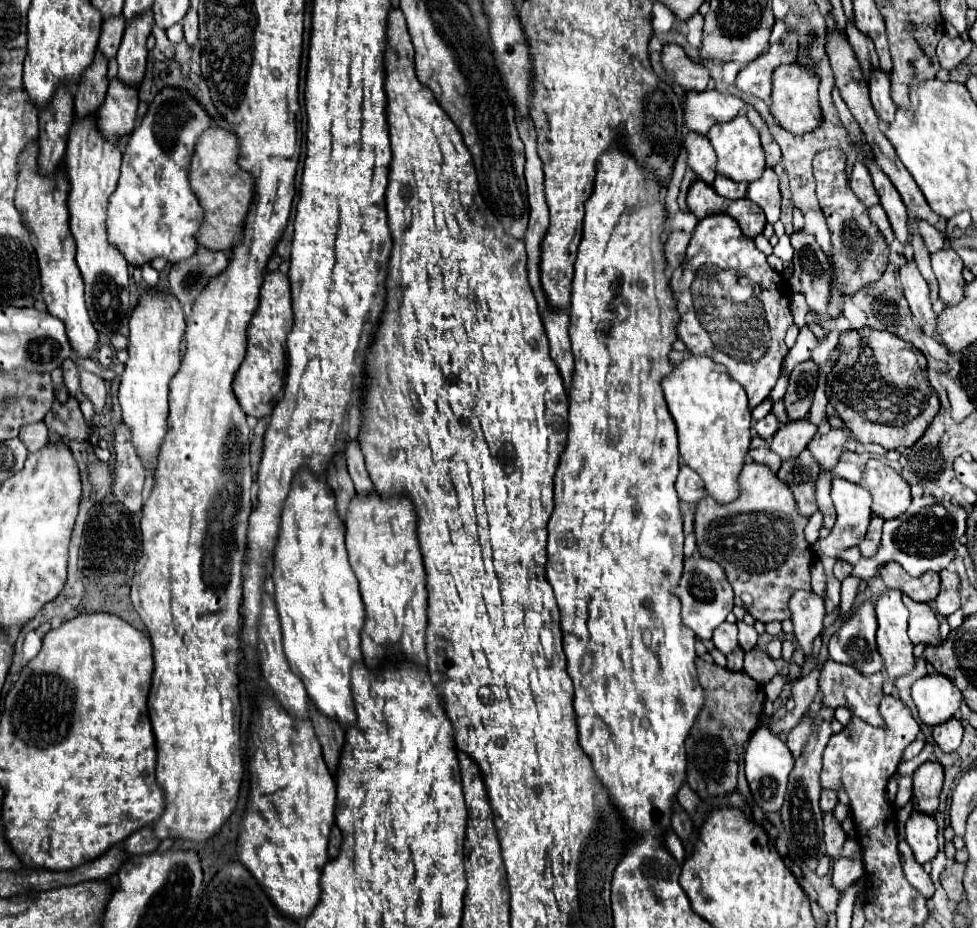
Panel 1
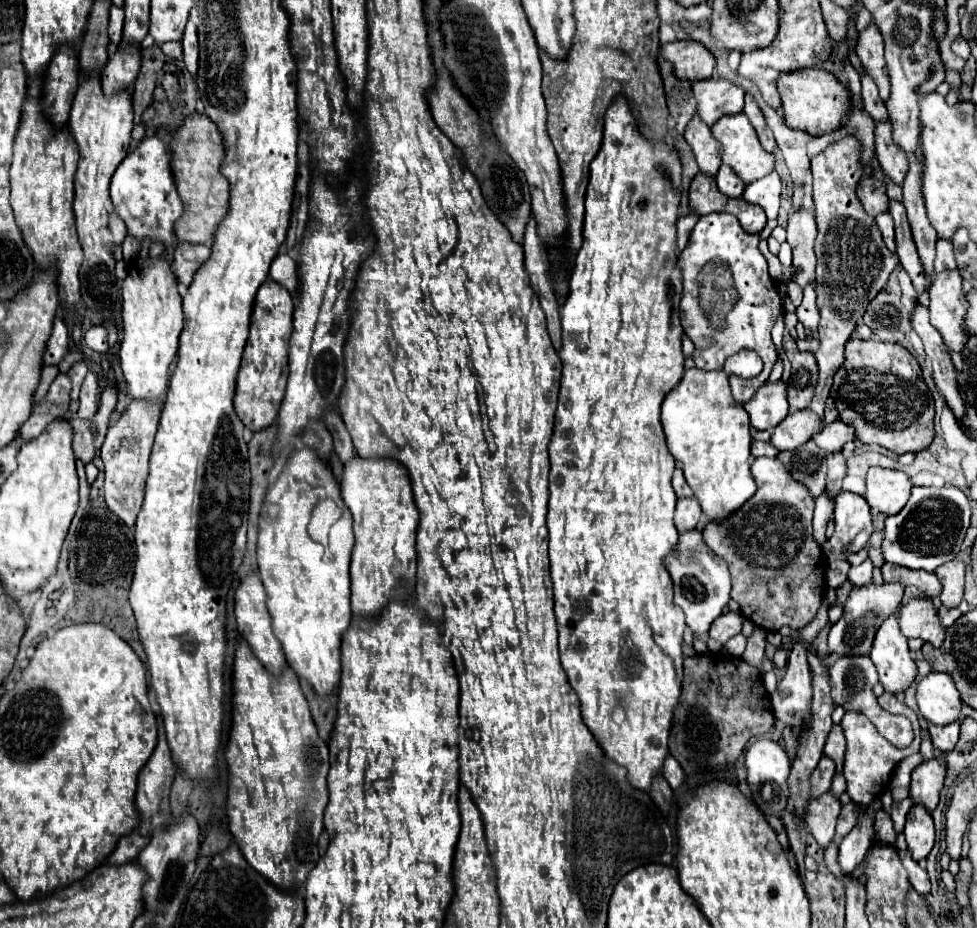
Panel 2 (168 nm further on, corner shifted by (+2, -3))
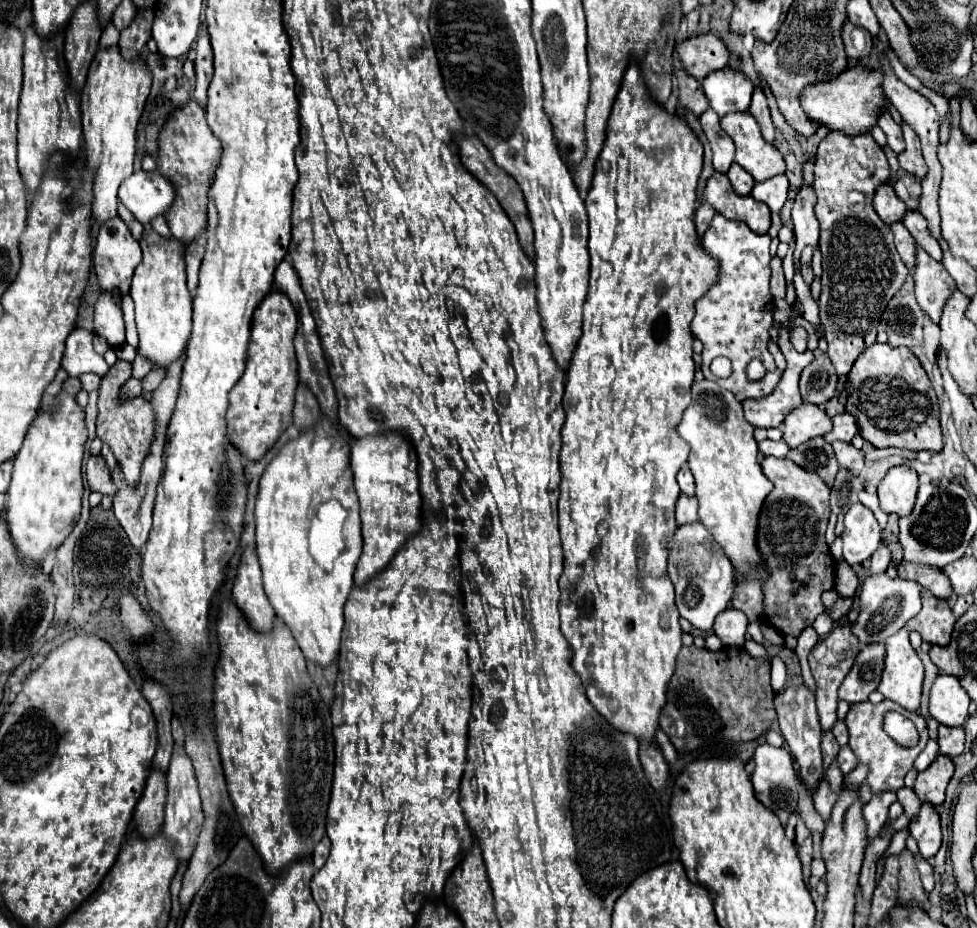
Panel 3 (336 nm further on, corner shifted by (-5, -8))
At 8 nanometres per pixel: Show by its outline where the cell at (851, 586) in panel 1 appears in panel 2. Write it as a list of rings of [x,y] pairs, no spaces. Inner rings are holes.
[[[866,558],[860,566],[850,568],[850,574],[848,574],[850,582],[852,582],[854,586],[864,586],[864,584],[872,582],[872,568],[874,568],[874,566],[872,566],[870,558]]]

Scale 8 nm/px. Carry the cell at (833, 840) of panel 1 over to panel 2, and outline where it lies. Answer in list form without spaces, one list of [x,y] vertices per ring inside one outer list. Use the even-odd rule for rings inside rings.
[[[826,792],[820,798],[812,798],[810,806],[806,806],[806,824],[810,826],[812,836],[822,848],[826,848],[834,838],[834,828],[840,808],[842,804],[832,792]]]

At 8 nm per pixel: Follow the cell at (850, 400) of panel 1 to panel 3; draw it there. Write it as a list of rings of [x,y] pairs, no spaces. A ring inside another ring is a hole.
[[[873,343],[867,347],[847,375],[845,411],[855,417],[859,435],[871,445],[901,447],[911,451],[941,451],[943,435],[939,427],[939,405],[919,359],[907,347]]]

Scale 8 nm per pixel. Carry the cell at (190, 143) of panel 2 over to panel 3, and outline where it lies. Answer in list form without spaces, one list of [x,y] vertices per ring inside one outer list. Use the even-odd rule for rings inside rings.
[[[189,101],[189,107],[181,107],[181,111],[165,123],[165,131],[161,131],[157,171],[171,179],[177,193],[177,199],[165,219],[173,237],[181,243],[189,243],[207,231],[207,193],[221,159],[221,151],[223,147],[219,139],[205,121],[205,111],[195,101]]]

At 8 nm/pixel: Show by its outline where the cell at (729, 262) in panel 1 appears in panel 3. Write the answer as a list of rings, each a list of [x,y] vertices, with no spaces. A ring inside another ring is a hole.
[[[715,213],[709,229],[701,237],[703,251],[719,263],[717,283],[709,287],[703,299],[695,303],[695,317],[691,321],[693,335],[703,343],[703,375],[709,381],[715,381],[721,387],[727,387],[739,401],[749,397],[759,399],[773,391],[773,387],[781,379],[781,371],[775,367],[775,359],[769,351],[769,329],[773,325],[773,295],[769,293],[769,277],[771,277],[771,255],[769,255],[769,235],[753,233],[745,223],[725,219]],[[723,355],[731,359],[733,373],[727,379],[719,379],[711,373],[711,359]],[[757,357],[767,367],[767,375],[761,381],[747,381],[745,367]]]

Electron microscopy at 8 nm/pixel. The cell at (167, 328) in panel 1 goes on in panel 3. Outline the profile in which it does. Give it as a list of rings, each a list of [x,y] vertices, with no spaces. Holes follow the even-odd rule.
[[[145,231],[141,239],[143,261],[137,265],[131,281],[131,297],[135,301],[135,321],[139,331],[139,355],[157,369],[167,369],[177,361],[191,335],[191,293],[185,285],[185,245],[177,239],[163,239],[155,231]]]

